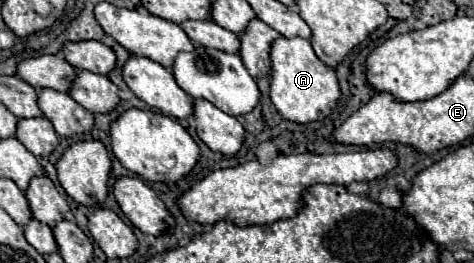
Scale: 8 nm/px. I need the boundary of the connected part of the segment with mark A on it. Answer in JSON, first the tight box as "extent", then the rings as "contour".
{"extent":[271,36,339,124],"contour":[[[279,36],[271,44],[271,102],[285,120],[307,124],[313,120],[323,120],[331,114],[331,108],[339,100],[339,82],[335,70],[323,64],[309,40],[305,38],[283,38]]]}

